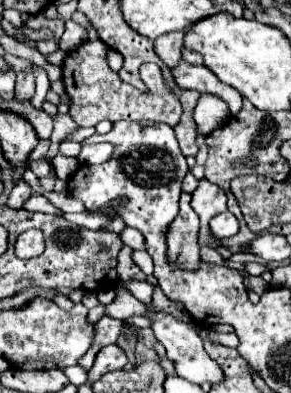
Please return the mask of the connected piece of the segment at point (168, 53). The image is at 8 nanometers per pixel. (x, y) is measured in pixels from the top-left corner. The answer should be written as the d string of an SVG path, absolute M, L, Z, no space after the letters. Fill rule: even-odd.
M183 30L179 32L169 32L169 34L163 34L161 38L155 40L155 52L157 56L169 66L177 66L179 58L181 58L181 48L183 48Z

